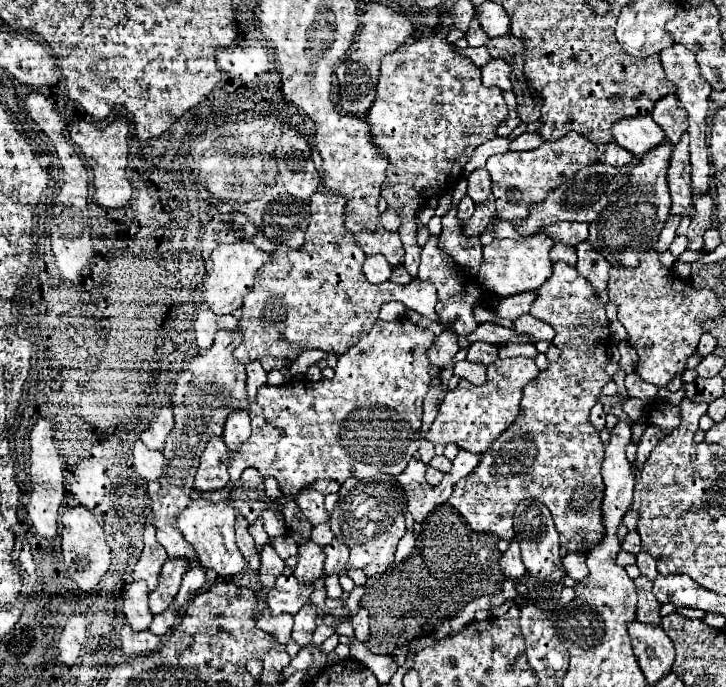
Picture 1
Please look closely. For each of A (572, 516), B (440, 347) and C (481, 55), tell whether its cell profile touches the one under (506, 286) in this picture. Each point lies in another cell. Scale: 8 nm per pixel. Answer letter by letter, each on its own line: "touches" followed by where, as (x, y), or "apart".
A: touches (549, 277)
B: apart
C: apart

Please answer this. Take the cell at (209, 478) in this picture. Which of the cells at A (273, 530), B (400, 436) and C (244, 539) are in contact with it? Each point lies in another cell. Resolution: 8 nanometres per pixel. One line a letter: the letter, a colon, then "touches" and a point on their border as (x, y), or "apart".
A: apart
B: touches (226, 482)
C: apart

